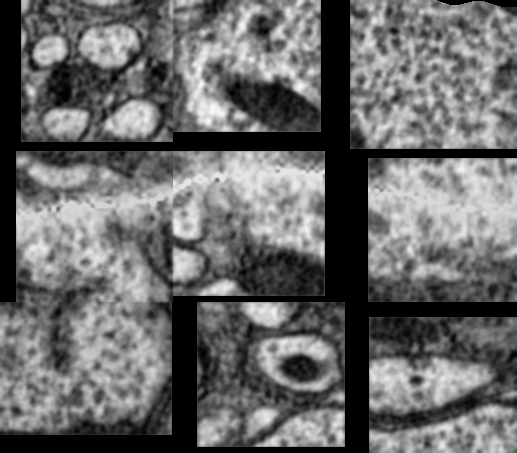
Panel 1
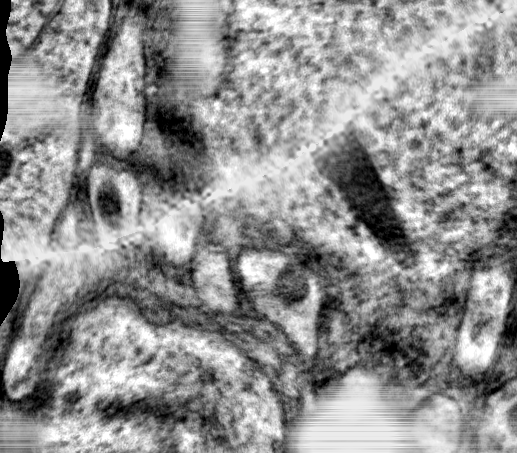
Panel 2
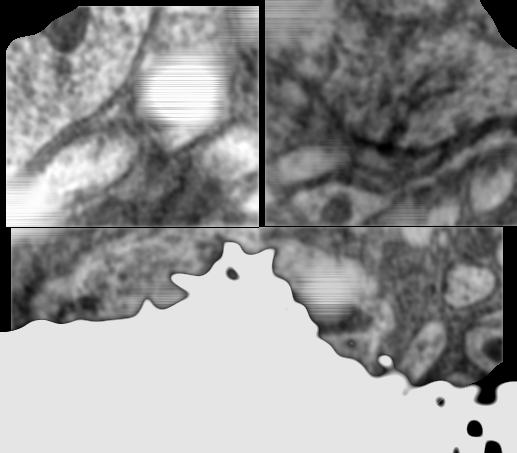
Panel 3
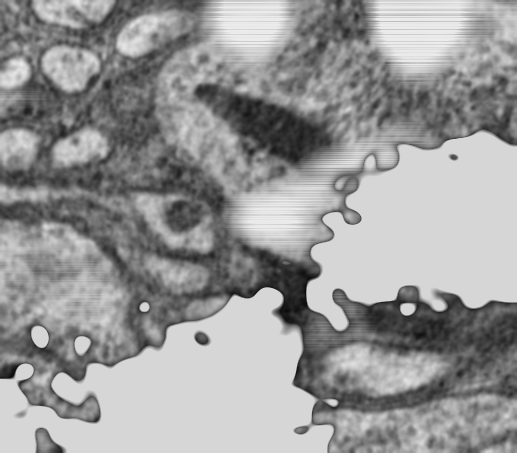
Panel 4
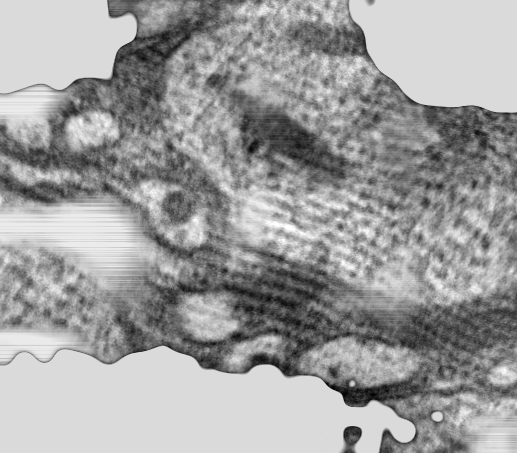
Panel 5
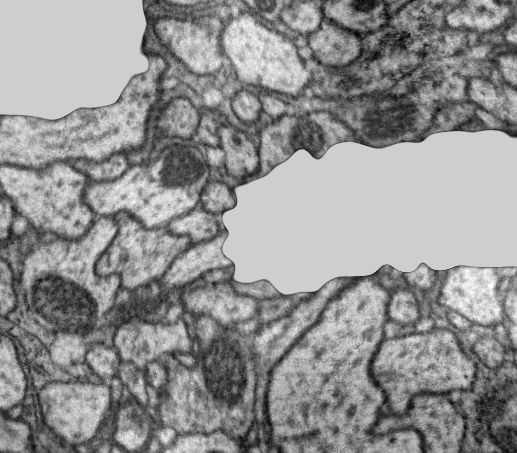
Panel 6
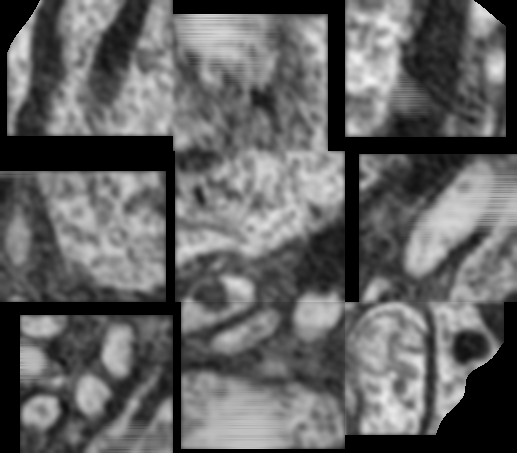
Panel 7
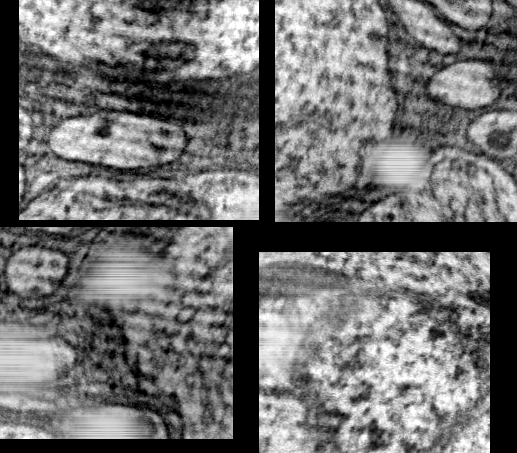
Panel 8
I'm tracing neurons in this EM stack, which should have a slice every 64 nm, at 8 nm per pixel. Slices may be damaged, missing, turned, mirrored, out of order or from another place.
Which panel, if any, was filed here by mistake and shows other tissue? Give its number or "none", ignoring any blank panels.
6

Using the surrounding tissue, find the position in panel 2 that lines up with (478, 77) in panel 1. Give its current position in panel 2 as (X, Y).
(410, 21)

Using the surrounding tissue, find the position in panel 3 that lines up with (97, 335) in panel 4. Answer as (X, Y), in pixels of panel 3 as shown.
(365, 65)

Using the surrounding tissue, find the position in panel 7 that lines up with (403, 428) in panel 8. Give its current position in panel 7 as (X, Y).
(270, 72)

